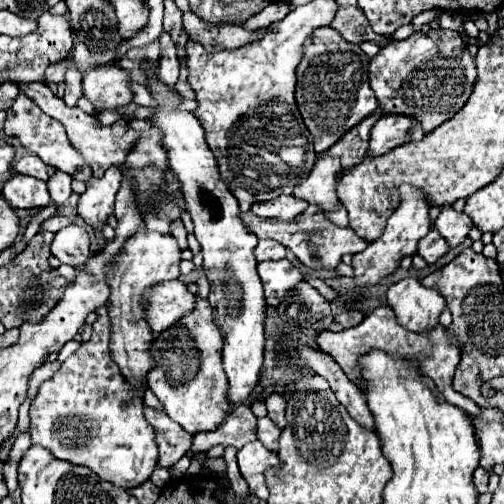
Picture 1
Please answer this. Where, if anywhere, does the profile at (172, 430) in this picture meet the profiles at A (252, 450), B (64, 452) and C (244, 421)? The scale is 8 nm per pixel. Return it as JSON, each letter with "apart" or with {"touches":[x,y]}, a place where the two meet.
{"A":"apart","B":{"touches":[154,433]},"C":{"touches":[192,443]}}

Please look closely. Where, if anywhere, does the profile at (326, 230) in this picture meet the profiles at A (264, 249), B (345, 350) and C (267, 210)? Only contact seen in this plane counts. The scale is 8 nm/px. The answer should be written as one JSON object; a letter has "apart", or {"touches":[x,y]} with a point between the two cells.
{"A":{"touches":[274,240]},"B":"apart","C":{"touches":[276,218]}}

